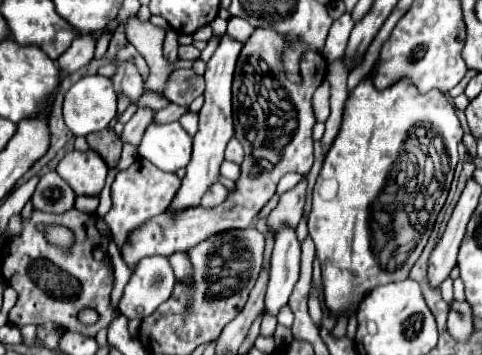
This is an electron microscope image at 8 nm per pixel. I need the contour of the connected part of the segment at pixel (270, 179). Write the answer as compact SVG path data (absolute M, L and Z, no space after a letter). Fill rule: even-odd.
M255 28L249 40L243 44L243 50L237 60L237 70L233 78L233 116L239 134L251 134L253 138L239 140L245 148L245 160L241 164L241 176L235 182L235 188L229 190L227 198L215 208L189 208L171 218L165 214L155 216L155 220L147 220L135 236L131 236L131 244L123 248L123 260L129 268L133 268L143 256L169 256L171 252L183 252L209 234L231 230L231 228L249 228L257 220L261 208L273 198L277 182L287 172L307 174L313 164L313 92L325 80L327 62L319 52L307 52L303 56L301 84L291 84L283 74L283 64L279 64L279 52L283 50L283 40L275 36L275 32L265 28Z

